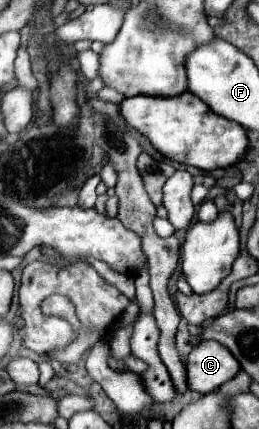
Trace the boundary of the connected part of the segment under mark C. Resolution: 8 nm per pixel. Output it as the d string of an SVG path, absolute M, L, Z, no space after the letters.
M214 340L200 342L200 346L194 348L186 358L186 368L190 390L200 394L218 390L240 370L238 360L230 354L230 350Z

